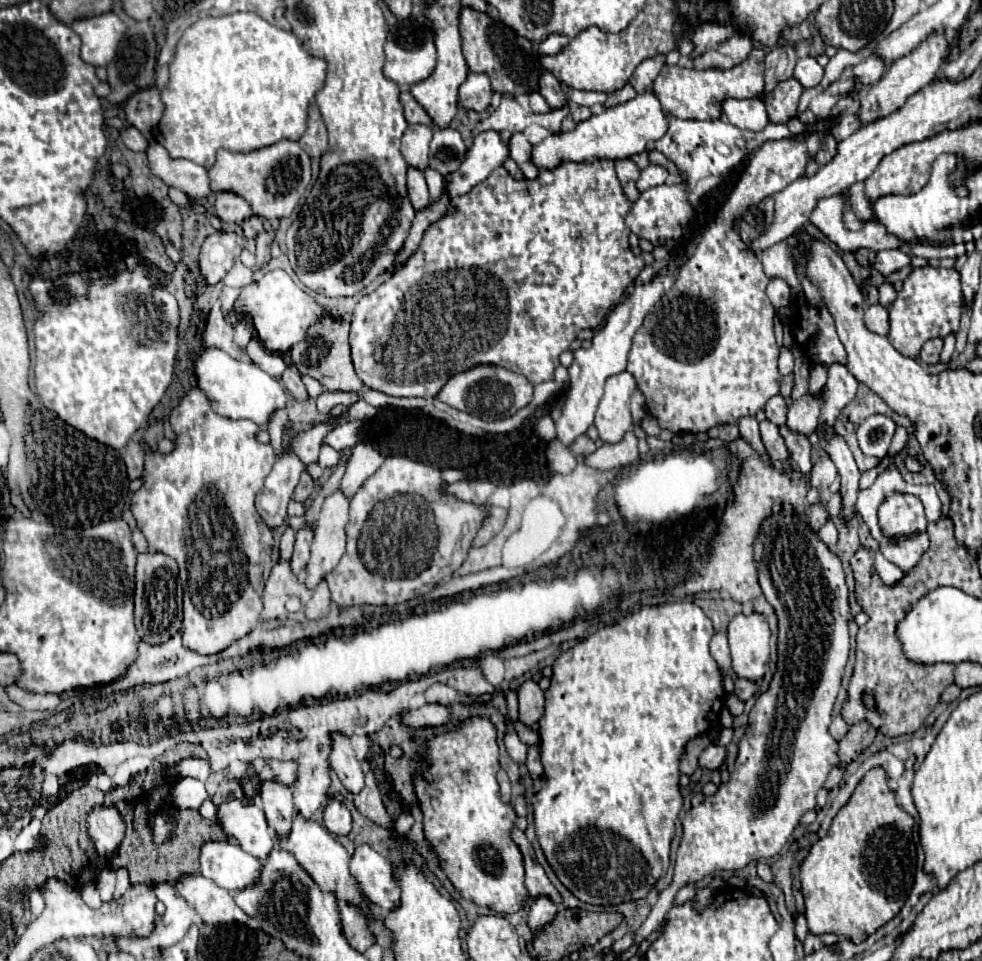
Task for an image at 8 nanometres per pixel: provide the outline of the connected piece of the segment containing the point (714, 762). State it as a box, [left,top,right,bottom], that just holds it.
[698,744,726,770]

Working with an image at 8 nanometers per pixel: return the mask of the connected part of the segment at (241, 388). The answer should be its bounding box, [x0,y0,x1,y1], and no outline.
[194,348,286,424]

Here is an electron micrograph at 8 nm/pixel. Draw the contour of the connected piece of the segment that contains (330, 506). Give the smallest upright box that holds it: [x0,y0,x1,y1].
[304,492,348,590]

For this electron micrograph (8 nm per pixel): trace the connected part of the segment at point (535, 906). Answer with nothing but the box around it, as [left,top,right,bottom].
[528,896,558,934]

